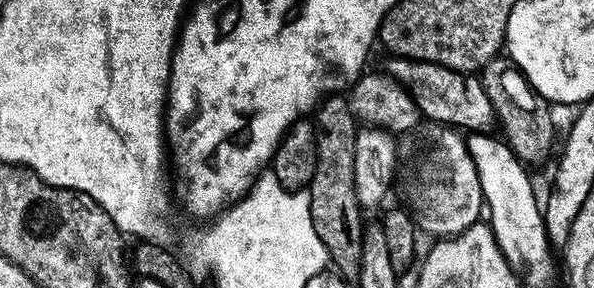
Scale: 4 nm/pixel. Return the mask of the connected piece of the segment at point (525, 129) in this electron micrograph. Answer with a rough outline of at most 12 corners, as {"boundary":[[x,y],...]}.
{"boundary":[[510,58],[481,71],[502,138],[534,167],[555,139],[550,102]]}

